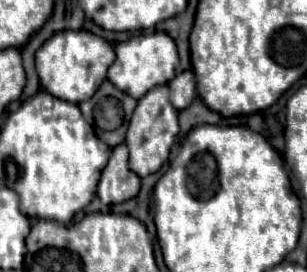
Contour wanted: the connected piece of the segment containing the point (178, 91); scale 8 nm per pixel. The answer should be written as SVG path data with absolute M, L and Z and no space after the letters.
M188 69L180 75L176 75L170 83L170 99L172 99L172 105L180 111L180 109L186 109L194 97L196 97L196 79L194 79L194 73Z

